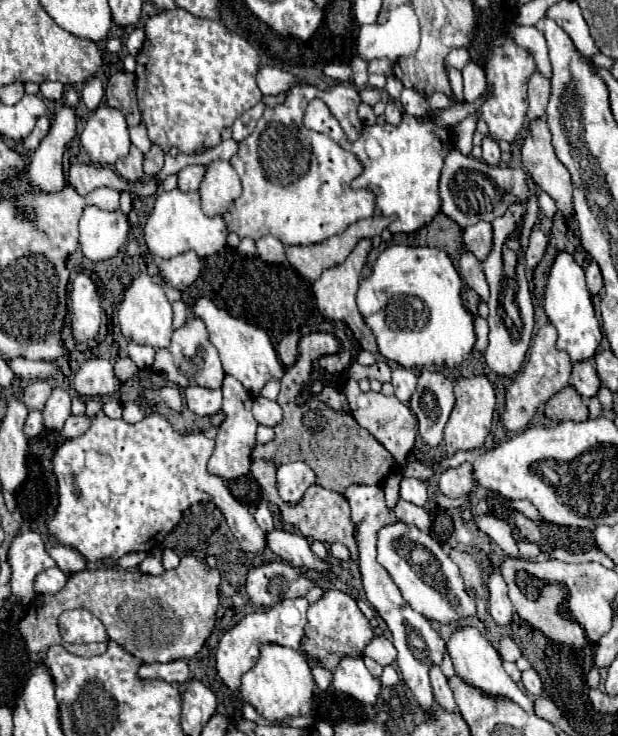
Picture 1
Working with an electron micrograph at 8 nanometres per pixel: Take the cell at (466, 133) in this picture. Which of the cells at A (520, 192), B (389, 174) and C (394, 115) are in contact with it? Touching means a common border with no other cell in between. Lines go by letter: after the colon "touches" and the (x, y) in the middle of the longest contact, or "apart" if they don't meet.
A: touches (461, 152)
B: touches (453, 139)
C: apart

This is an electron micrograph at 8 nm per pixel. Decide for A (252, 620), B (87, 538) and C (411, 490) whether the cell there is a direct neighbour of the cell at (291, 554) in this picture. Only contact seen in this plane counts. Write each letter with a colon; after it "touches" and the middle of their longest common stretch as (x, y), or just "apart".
A: apart
B: touches (264, 540)
C: apart

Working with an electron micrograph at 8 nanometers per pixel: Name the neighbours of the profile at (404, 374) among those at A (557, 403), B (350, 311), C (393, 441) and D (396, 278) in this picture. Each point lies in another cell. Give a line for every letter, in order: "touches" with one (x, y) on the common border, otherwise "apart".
A: apart
B: apart
C: touches (400, 399)
D: touches (405, 367)

